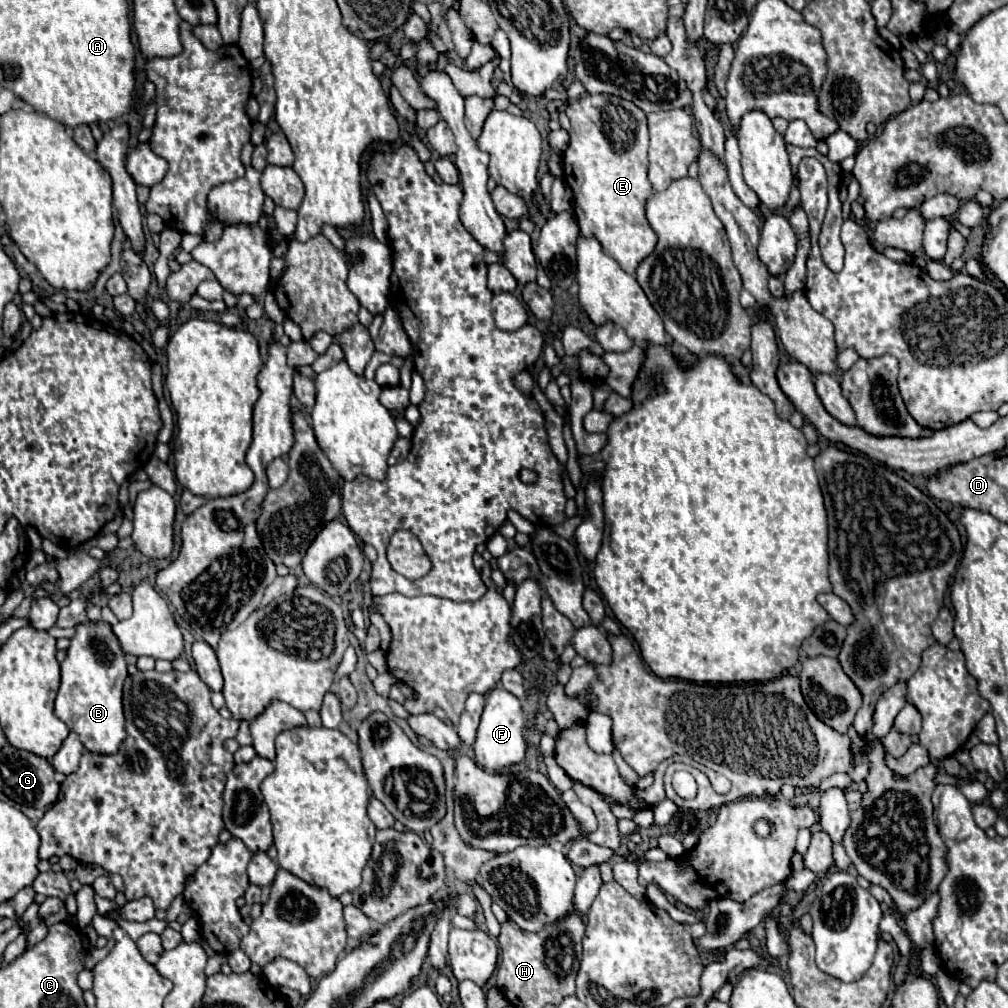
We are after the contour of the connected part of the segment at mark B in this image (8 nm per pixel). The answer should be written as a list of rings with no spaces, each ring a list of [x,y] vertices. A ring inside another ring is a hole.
[[[87,622],[77,626],[77,634],[71,638],[71,646],[67,650],[67,658],[61,664],[61,688],[55,700],[55,714],[79,734],[83,746],[95,754],[117,754],[119,746],[123,744],[125,732],[125,718],[123,718],[123,704],[121,704],[121,688],[127,678],[127,664],[125,654],[119,646],[119,640],[111,632],[111,626],[105,622]]]

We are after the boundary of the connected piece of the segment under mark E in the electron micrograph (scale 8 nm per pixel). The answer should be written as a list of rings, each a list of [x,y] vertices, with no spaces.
[[[583,94],[575,102],[567,106],[567,116],[571,120],[571,142],[563,152],[563,180],[573,190],[575,198],[575,216],[583,236],[599,238],[603,250],[617,260],[617,264],[633,274],[643,258],[647,258],[655,244],[657,234],[649,226],[645,218],[645,202],[653,194],[653,186],[647,178],[647,148],[649,148],[649,132],[647,132],[647,116],[633,102],[623,100],[613,94]]]

